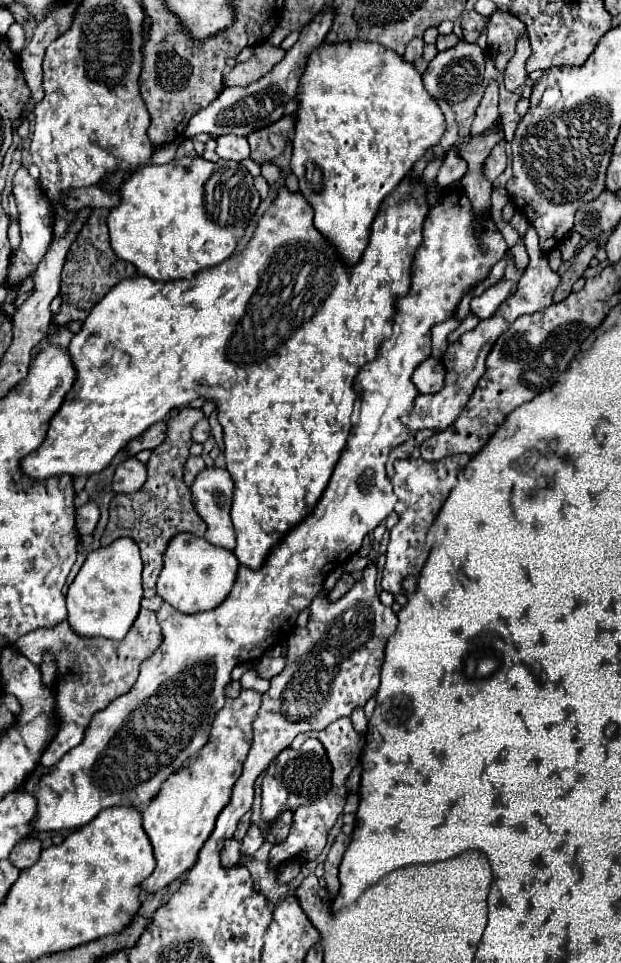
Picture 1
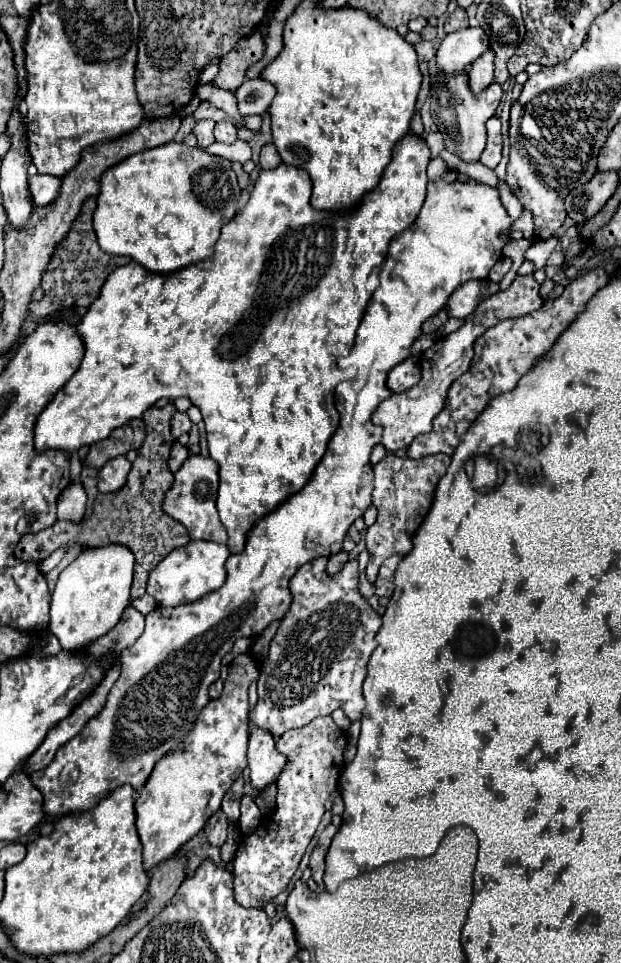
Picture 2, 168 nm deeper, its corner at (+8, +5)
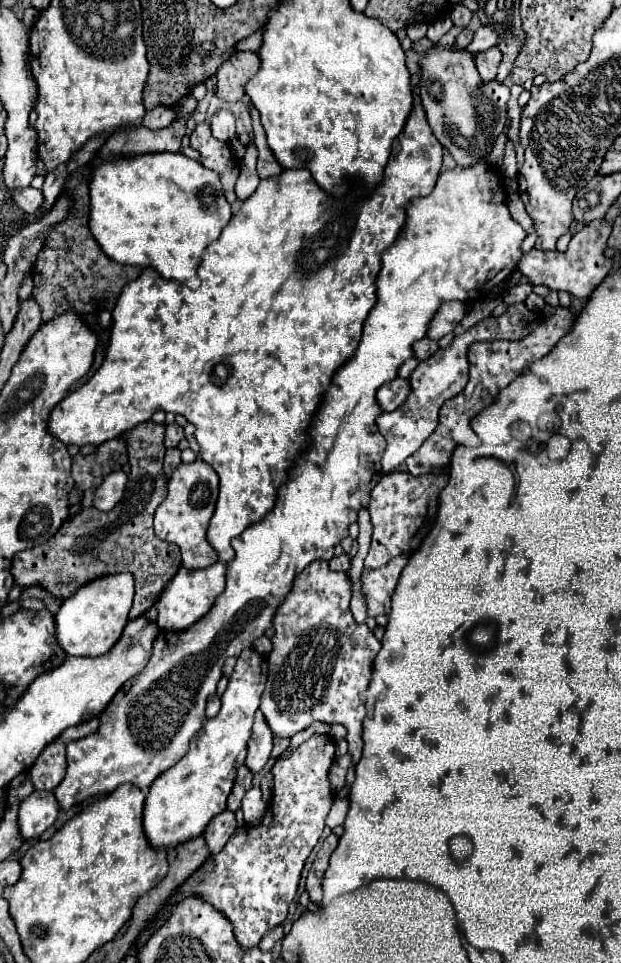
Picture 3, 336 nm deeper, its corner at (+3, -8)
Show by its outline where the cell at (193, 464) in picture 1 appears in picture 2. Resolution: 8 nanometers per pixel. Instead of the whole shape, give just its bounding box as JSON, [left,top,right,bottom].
[169,442,189,472]

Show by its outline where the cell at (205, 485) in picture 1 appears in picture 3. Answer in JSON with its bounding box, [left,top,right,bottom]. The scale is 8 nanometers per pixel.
[154,459,218,569]

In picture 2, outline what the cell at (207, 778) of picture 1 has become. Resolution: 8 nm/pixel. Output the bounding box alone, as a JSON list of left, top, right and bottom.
[135,654,259,872]

